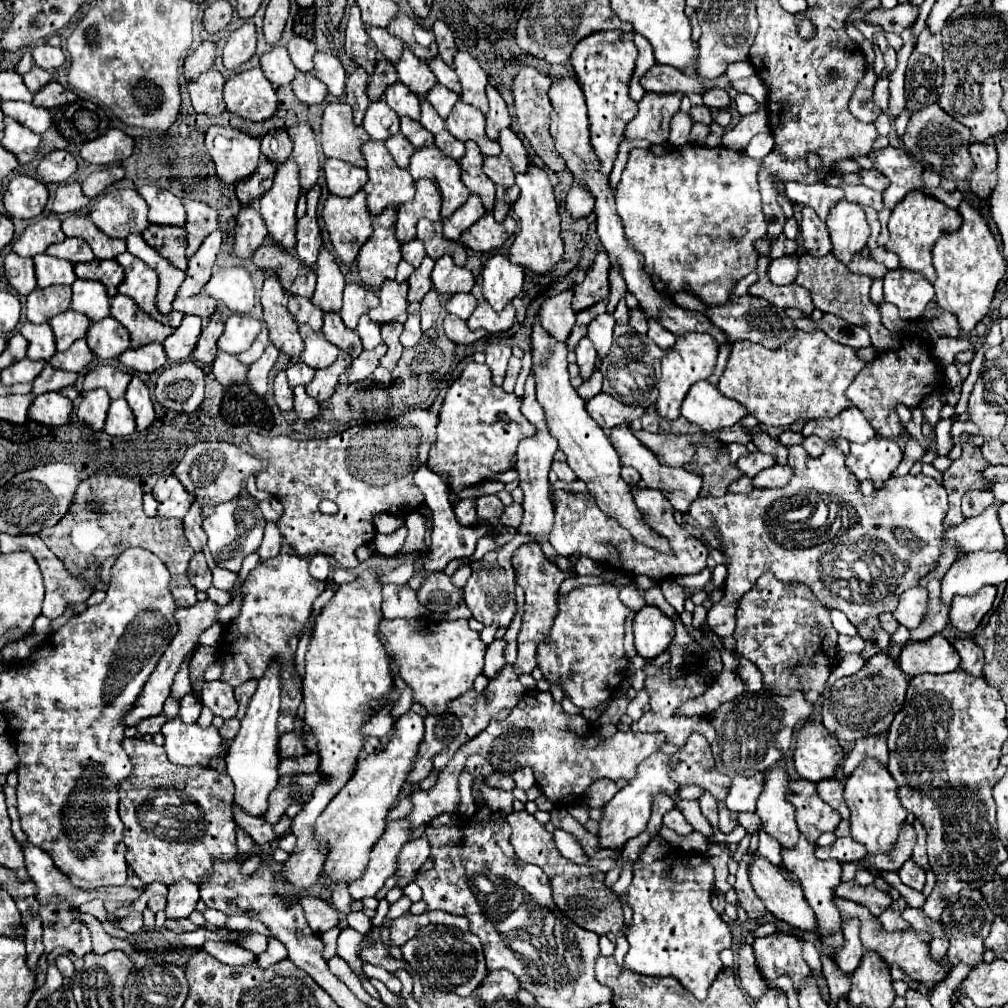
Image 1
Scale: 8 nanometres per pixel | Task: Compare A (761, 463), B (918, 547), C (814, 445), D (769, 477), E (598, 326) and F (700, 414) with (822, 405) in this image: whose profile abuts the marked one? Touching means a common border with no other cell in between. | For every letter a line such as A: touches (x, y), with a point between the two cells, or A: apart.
A: apart
B: touches (829, 417)
C: apart
D: apart
E: apart
F: touches (731, 399)

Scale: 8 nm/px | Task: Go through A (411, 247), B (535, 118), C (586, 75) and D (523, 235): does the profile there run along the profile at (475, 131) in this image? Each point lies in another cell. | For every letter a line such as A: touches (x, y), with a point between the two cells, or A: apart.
A: apart
B: apart
C: apart
D: apart

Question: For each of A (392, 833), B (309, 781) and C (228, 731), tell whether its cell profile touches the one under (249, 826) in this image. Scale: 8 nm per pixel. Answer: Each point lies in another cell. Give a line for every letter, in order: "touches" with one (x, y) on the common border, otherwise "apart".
A: apart
B: touches (270, 822)
C: apart

